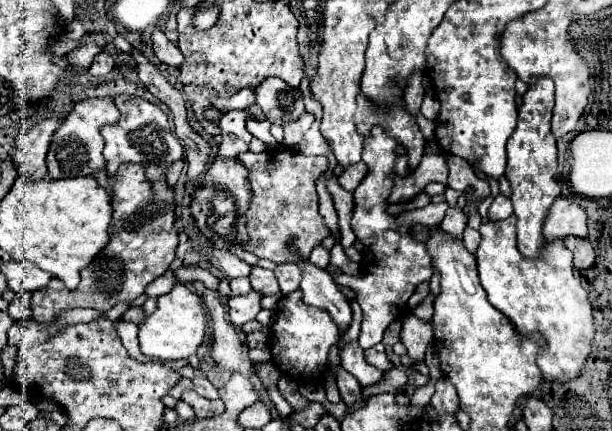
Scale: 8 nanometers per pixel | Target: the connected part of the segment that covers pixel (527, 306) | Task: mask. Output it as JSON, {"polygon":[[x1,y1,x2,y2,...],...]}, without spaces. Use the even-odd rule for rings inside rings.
{"polygon":[[515,216,495,222,495,226,481,226,479,232,483,240,475,256,481,286,489,294,489,302,511,320,519,336,543,336,547,350,539,354,539,368,545,382,567,384,577,380,591,354,595,324,587,292,573,270,571,252,563,242,557,242,545,244,537,260,523,258,515,246]]}

